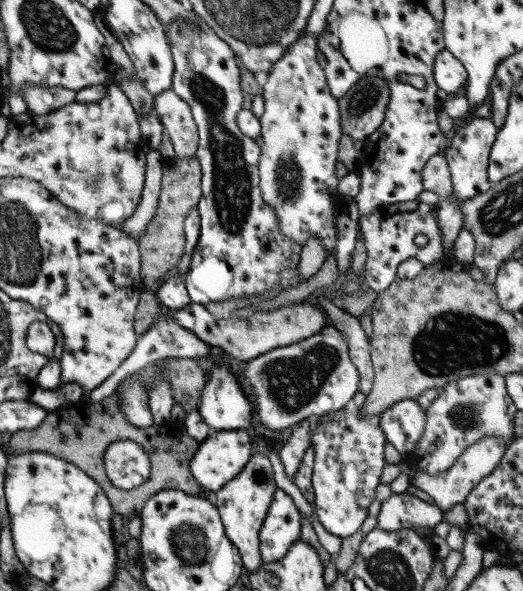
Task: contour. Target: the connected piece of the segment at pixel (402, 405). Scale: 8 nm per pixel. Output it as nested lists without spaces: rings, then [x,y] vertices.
[[[403,399],[378,415],[386,439],[405,456],[416,449],[426,427],[426,409],[413,399]]]

